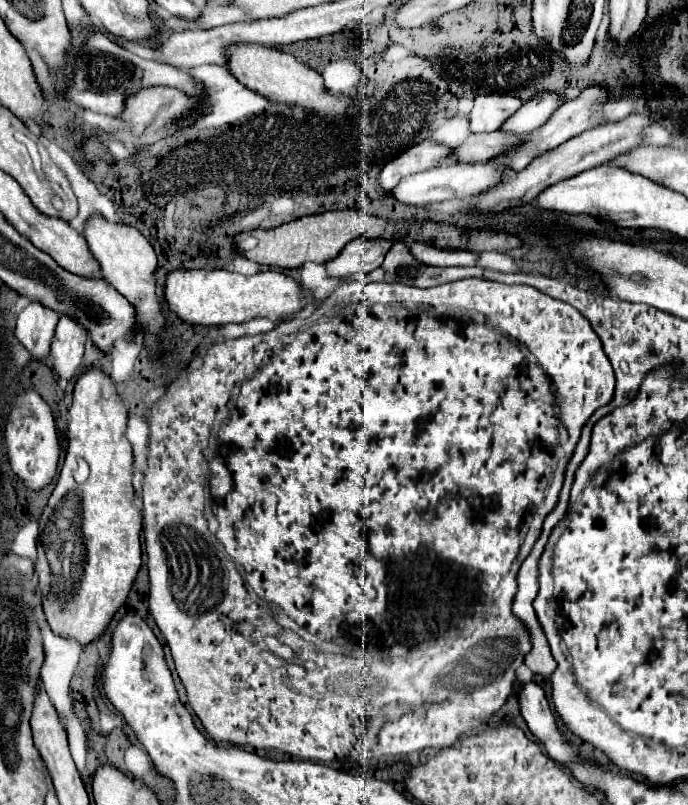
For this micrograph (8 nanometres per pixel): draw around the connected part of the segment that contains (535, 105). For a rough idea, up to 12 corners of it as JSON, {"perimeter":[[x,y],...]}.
{"perimeter":[[542,92],[502,126],[506,132],[530,134],[548,122],[562,104],[556,92]]}

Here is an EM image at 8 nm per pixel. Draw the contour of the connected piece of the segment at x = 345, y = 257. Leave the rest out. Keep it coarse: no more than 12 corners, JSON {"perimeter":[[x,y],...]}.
{"perimeter":[[356,238],[330,262],[328,276],[382,266],[394,238]]}

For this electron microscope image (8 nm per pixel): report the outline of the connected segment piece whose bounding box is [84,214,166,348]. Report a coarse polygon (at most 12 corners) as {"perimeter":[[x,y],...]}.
{"perimeter":[[86,220],[104,280],[136,304],[146,346],[166,328],[156,252],[134,226]]}

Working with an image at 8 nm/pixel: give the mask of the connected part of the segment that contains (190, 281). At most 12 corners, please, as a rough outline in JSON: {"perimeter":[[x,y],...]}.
{"perimeter":[[268,270],[166,274],[168,310],[188,324],[274,322],[314,306]]}

